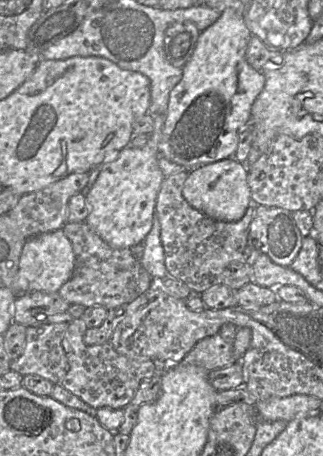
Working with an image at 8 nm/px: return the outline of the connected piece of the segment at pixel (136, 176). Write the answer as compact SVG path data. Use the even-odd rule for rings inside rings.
M155 114L152 116L154 129L152 134L149 135L148 143L142 148L127 146L120 151L116 160L104 163L98 178L86 195L89 214L85 222L106 243L114 248L130 249L139 244L145 240L153 225L157 196L165 178L158 164L158 146L162 138L166 115Z

